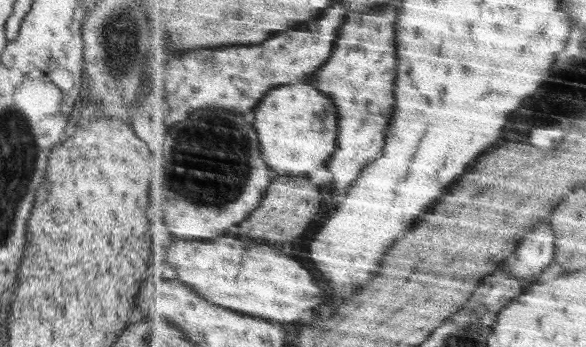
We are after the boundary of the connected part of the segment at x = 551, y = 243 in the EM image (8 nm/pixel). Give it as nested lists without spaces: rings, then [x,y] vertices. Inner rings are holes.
[[[540,225],[534,233],[525,236],[522,245],[504,261],[504,270],[510,270],[515,277],[536,279],[552,265],[556,253],[556,233],[550,225]]]

